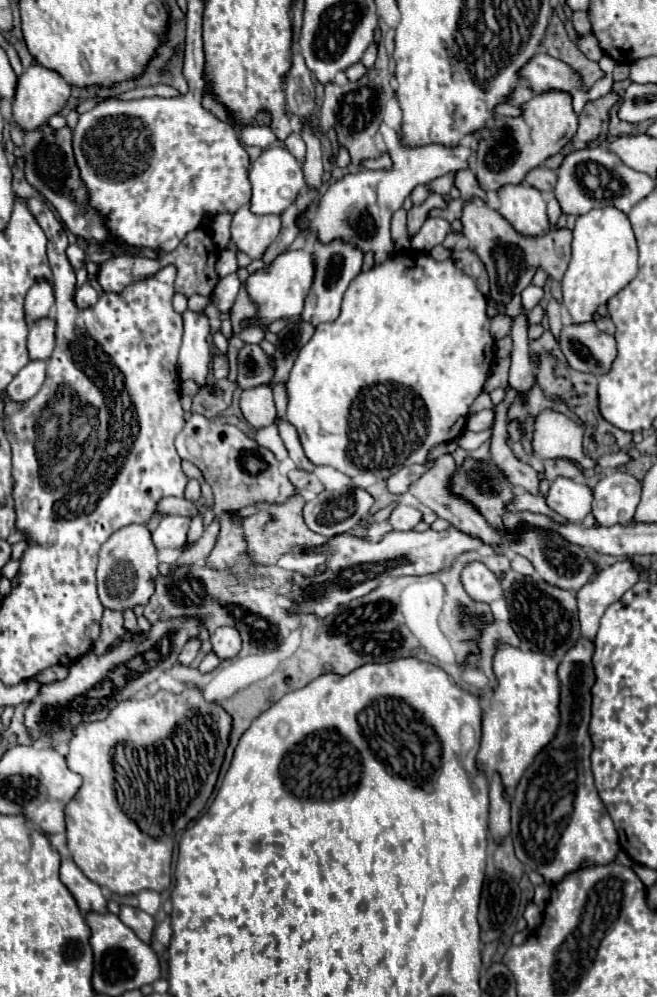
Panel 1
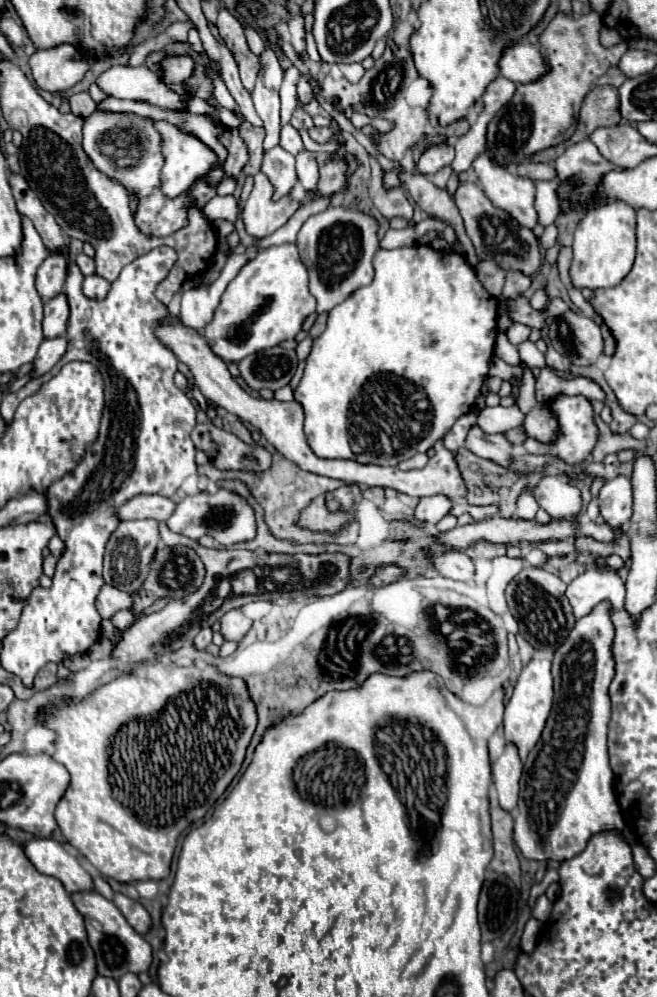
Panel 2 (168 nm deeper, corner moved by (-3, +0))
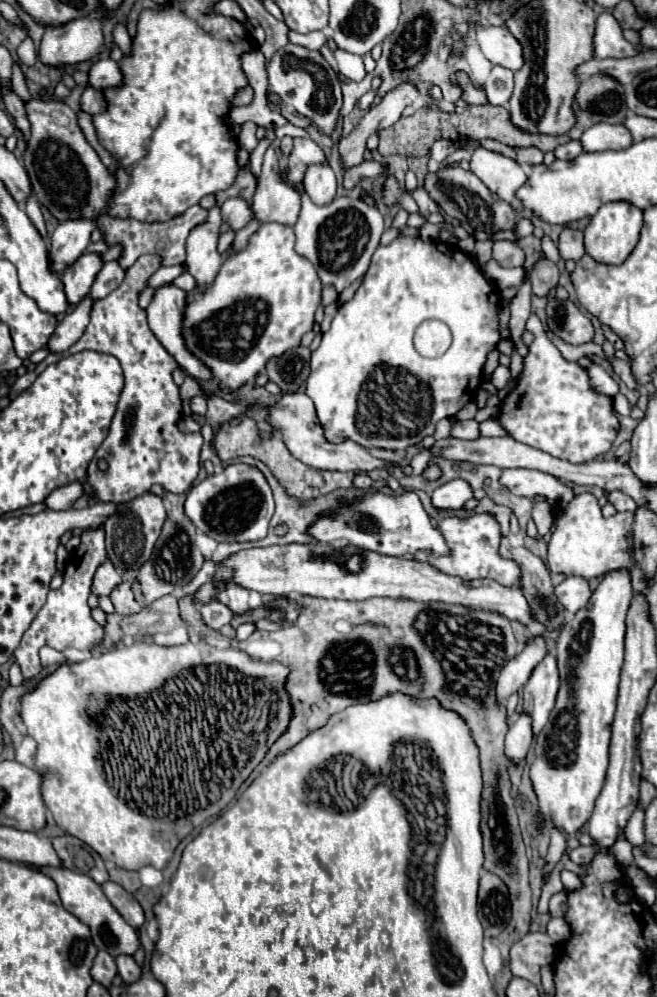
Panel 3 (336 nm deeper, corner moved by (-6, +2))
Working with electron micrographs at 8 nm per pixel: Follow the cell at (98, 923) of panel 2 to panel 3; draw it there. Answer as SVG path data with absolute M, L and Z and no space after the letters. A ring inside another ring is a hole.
M45 867L41 869L43 873L47 873L59 887L59 895L61 895L61 903L63 907L73 913L75 917L79 917L83 923L89 925L91 929L91 937L97 949L107 951L111 957L119 957L119 955L135 955L135 951L141 947L139 937L135 933L135 929L121 917L121 913L117 913L117 909L109 903L109 899L105 897L101 885L93 883L93 879L89 879L87 875L79 875L73 873L69 869L57 869L57 867Z

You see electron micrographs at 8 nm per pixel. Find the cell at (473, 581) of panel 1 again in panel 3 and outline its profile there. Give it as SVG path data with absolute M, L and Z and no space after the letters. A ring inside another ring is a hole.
M381 491L367 495L353 505L343 505L335 519L319 519L309 527L309 533L321 543L347 539L355 547L391 557L415 555L417 551L429 551L429 555L449 555L449 545L445 543L445 537L427 517L419 497L413 491L403 493L401 497L391 497Z

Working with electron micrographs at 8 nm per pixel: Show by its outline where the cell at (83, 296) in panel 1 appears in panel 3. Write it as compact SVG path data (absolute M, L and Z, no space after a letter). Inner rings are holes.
M117 261L105 263L103 269L97 273L97 279L93 281L93 287L89 289L87 297L93 301L103 299L105 295L109 295L113 289L117 289L121 285L123 277L125 277L125 271L117 265Z

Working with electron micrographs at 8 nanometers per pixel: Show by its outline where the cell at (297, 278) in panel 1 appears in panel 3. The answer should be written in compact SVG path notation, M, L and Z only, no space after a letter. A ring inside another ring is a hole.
M269 223L261 225L249 239L247 249L231 255L223 261L211 289L199 293L193 289L193 297L185 309L183 335L187 347L213 371L213 377L221 381L225 391L235 391L245 381L255 379L263 371L271 357L283 355L287 349L299 345L301 337L313 329L313 315L321 301L321 281L309 259L295 253L295 233L287 225Z

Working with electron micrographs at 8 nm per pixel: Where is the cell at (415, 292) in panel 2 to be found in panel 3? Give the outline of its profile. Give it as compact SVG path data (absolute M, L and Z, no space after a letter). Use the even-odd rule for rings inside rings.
M399 235L393 243L389 245L379 245L371 267L367 271L367 275L363 277L359 289L355 291L353 299L343 303L341 309L337 311L337 315L331 321L331 329L327 333L323 333L321 345L317 347L317 351L313 351L311 355L311 375L305 383L305 395L309 395L315 403L317 409L317 419L325 431L325 439L329 439L329 443L343 443L343 441L353 441L365 449L389 449L389 451L405 451L413 445L419 445L427 435L435 435L435 425L445 419L445 417L455 417L457 411L461 407L465 407L469 401L475 399L479 387L481 387L481 373L487 361L487 355L495 349L495 345L499 343L501 335L499 335L499 303L501 303L501 295L499 295L499 287L487 279L481 269L475 265L473 257L463 253L459 247L455 245L445 245L441 241L421 241L419 237L405 237ZM427 319L439 319L443 323L449 325L451 333L453 333L453 343L447 349L445 355L437 357L437 359L425 359L421 357L415 347L413 347L413 333L417 329L417 325L421 325Z

